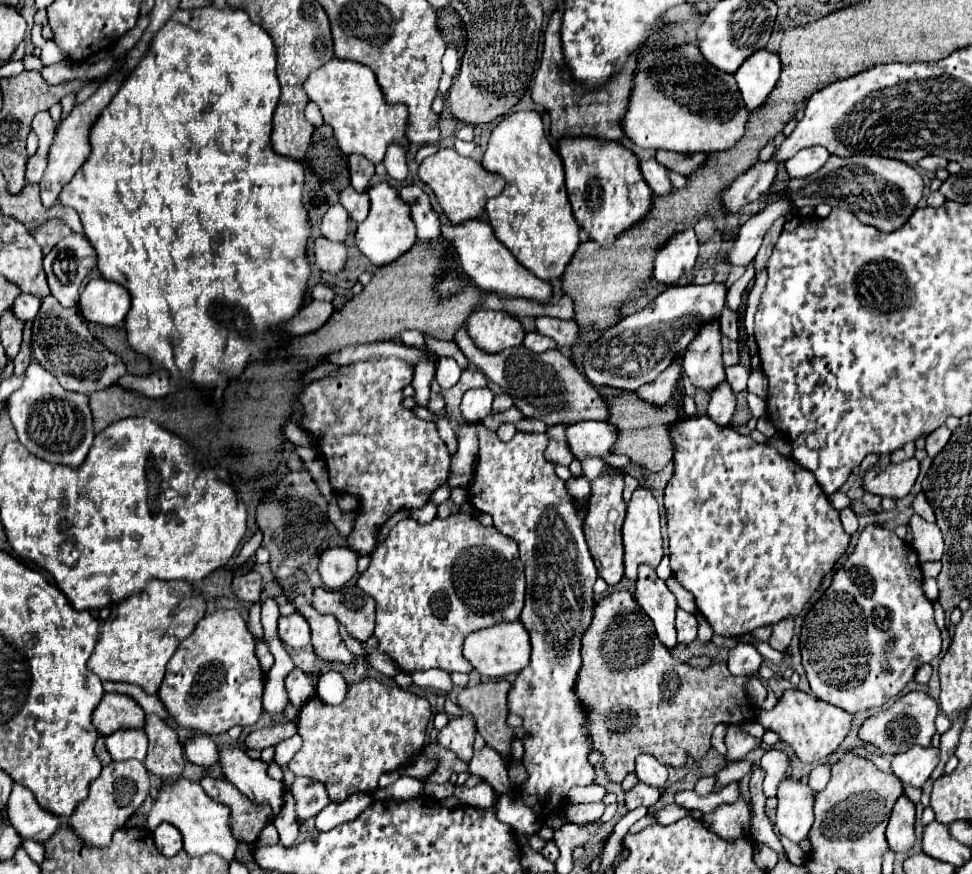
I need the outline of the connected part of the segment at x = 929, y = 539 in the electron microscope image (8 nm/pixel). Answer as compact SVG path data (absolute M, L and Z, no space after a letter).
M913 514L909 520L909 528L913 532L913 550L917 552L919 560L941 560L943 556L943 538L937 524L925 522L921 516Z

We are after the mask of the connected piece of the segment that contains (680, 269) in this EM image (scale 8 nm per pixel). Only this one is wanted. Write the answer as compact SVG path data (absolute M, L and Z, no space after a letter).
M683 230L669 238L669 242L657 252L653 276L657 282L671 286L677 284L681 274L691 274L697 262L699 242L693 230Z

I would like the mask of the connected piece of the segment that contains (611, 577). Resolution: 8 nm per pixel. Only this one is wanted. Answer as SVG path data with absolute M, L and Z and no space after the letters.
M601 476L591 482L591 498L589 498L589 512L583 522L583 532L587 538L589 552L595 560L599 576L609 584L615 586L623 578L623 540L621 540L621 526L625 520L627 504L623 502L623 476Z

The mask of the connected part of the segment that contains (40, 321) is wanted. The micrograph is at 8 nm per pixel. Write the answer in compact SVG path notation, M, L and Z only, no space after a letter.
M43 298L41 310L33 320L33 338L31 338L33 358L49 370L65 390L73 392L95 392L113 386L121 376L125 376L125 366L111 354L103 344L99 344L87 328L87 322L79 314L79 308L65 308L57 298Z

